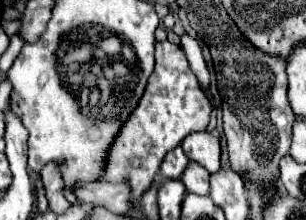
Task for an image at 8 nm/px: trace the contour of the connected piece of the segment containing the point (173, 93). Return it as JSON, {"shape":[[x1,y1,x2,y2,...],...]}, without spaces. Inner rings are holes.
{"shape":[[158,41,154,73,148,79,138,109,134,111,134,115,130,115,130,119,122,127,120,137,110,149,110,161,102,181,126,181,132,187,134,197,140,199,154,181,164,155,178,147,190,133,204,131,208,127,210,113,212,105,206,93,200,89,186,61,186,55,182,53,182,47,170,41]]}

